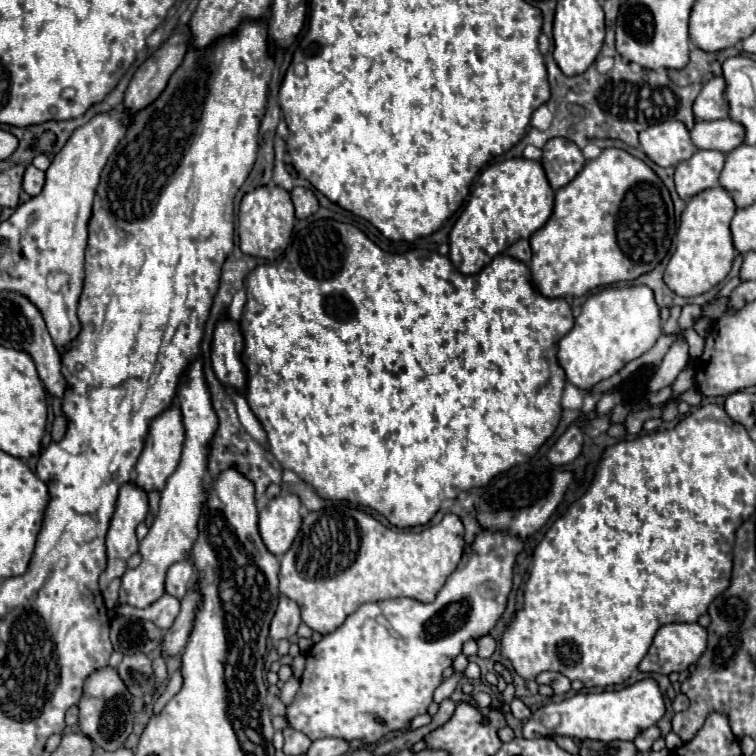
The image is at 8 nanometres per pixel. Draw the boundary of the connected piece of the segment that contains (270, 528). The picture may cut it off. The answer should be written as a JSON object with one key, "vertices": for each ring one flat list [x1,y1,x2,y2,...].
{"vertices":[[296,494,272,498,260,512,260,536,266,548,278,558,292,546,302,524,302,502]]}

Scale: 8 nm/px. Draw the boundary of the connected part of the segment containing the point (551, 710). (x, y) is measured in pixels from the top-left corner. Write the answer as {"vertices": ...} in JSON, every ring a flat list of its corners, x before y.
{"vertices":[[644,678,636,684,630,684,620,690,602,692,577,692,574,696,561,702,551,702,540,706,522,726,524,738,540,738,540,736,570,736,576,740,634,740,642,730,658,724,664,716,666,704,662,698,662,690,654,678]]}

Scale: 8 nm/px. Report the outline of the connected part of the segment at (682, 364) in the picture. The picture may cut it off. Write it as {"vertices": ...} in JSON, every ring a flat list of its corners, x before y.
{"vertices":[[680,330,674,334,678,336,678,340,674,340,670,350,666,352,656,376,650,382,650,390,660,390,664,386,670,386,676,380,676,376,686,368,686,364,690,360,688,358,688,342,680,336]]}

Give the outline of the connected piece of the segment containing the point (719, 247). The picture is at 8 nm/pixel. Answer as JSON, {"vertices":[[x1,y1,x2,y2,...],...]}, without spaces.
{"vertices":[[722,186,704,190,688,202,680,216,676,252,672,254,664,272,664,282,672,292,686,298,700,296,710,292,728,276,736,258,736,248,730,234,730,220,734,214,736,204]]}

